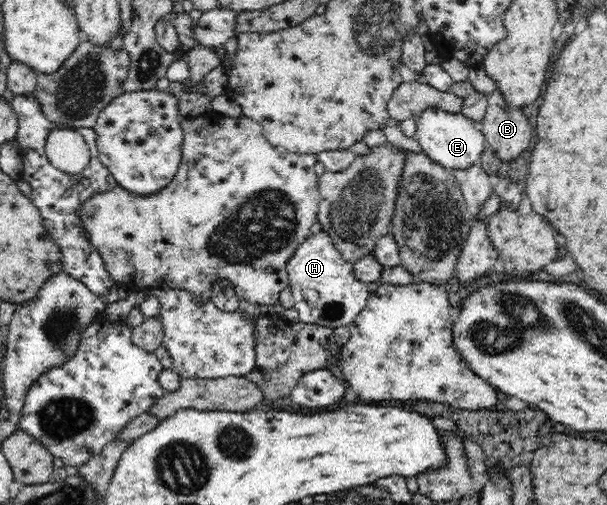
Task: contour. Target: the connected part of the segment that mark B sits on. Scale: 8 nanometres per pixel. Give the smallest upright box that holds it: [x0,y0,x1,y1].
[479,90,532,164]

